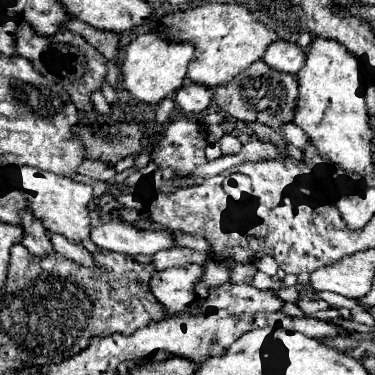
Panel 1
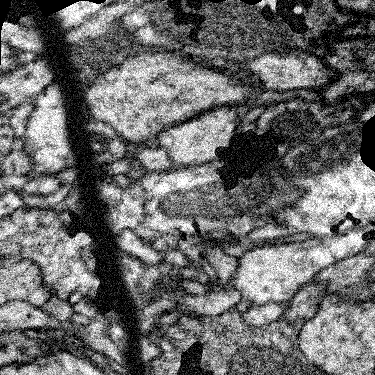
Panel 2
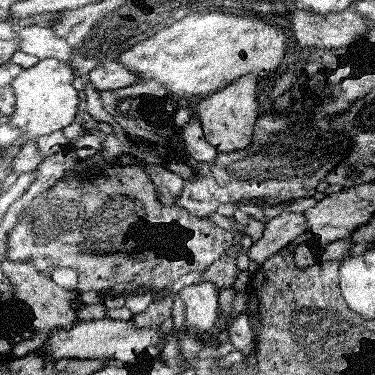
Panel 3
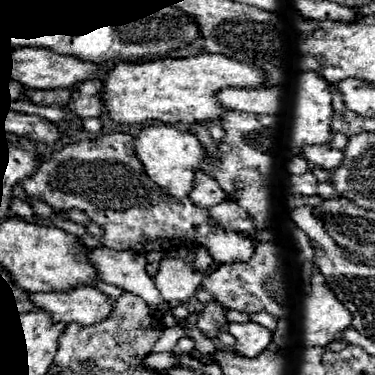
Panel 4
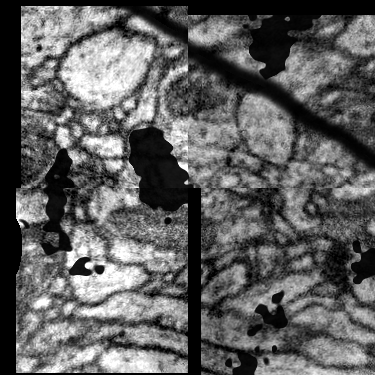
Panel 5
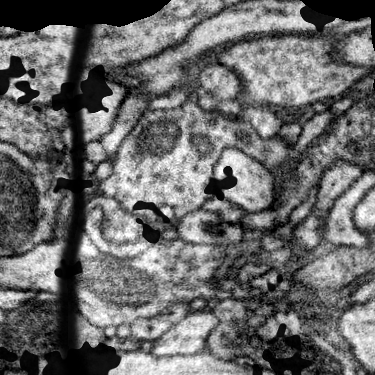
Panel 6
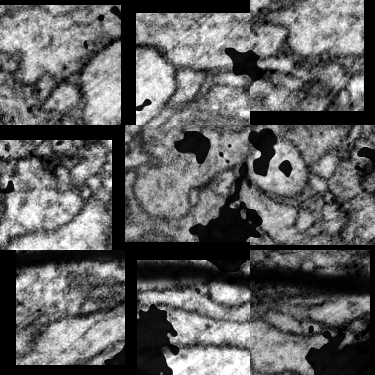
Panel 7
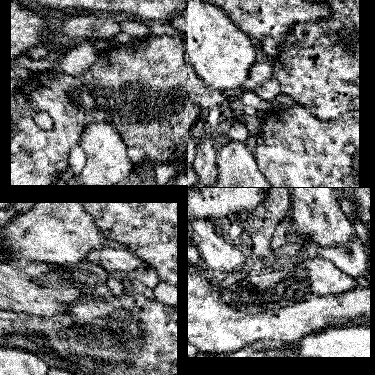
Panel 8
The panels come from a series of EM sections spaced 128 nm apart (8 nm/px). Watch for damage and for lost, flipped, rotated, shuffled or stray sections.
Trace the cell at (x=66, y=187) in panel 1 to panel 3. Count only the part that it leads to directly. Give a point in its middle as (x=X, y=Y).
(x=335, y=216)

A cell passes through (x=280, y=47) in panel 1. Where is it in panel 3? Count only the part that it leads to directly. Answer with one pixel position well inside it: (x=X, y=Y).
(x=111, y=76)

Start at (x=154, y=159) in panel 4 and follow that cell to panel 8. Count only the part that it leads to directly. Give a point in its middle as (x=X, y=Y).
(x=106, y=164)

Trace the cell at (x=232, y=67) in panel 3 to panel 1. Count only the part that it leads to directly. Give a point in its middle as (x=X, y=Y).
(x=230, y=42)

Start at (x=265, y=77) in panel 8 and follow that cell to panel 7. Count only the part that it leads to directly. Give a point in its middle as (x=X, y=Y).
(x=65, y=97)

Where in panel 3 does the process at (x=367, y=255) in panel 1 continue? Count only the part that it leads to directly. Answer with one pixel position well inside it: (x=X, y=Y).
(x=42, y=303)

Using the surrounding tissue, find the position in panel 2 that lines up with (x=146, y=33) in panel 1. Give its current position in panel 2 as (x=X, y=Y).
(x=201, y=89)

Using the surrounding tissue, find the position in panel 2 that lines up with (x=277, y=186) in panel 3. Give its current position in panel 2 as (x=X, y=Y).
(x=243, y=222)

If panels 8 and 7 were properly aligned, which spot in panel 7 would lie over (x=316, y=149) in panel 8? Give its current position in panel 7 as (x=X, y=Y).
(x=22, y=193)

